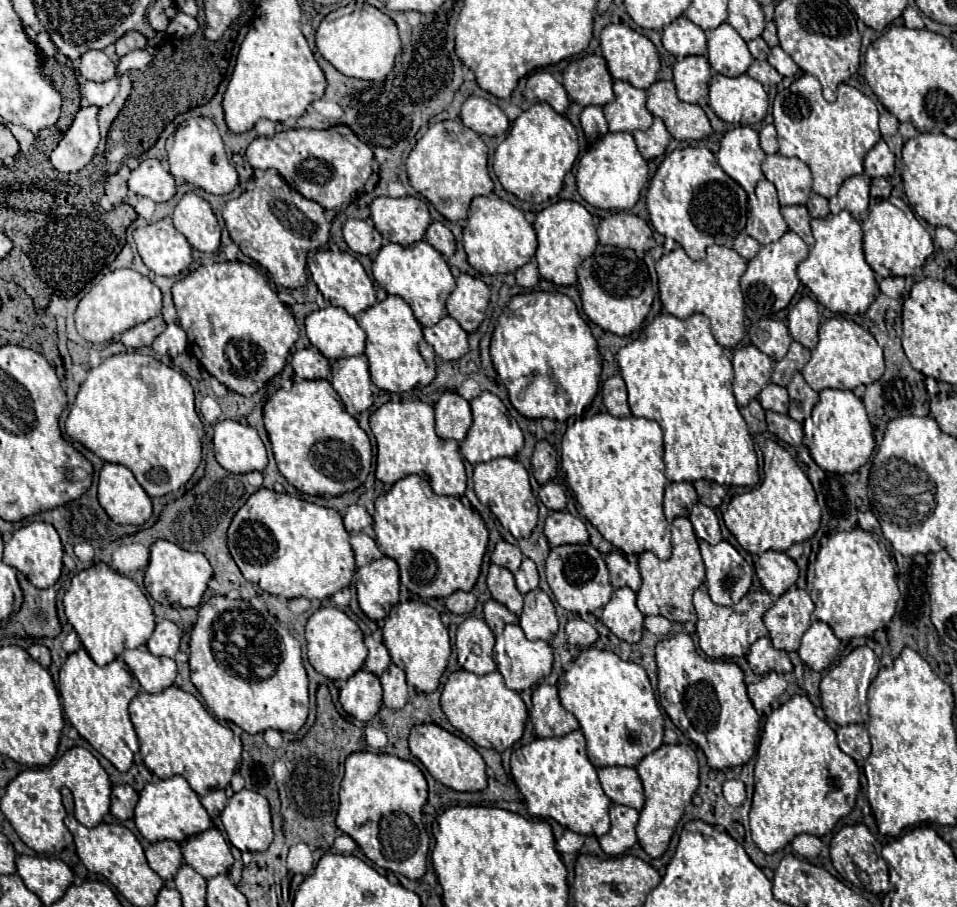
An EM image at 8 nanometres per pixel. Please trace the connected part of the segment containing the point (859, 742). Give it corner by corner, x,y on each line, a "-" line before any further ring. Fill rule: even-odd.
848,724
836,731
838,746
844,754
852,756
856,762
864,762
871,752
868,730
862,724

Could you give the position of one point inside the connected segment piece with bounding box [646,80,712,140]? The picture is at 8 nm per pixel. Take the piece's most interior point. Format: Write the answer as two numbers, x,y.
684,121

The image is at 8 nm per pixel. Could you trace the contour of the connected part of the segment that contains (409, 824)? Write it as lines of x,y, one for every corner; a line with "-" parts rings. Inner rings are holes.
356,752
346,758
346,774
340,786
336,826
362,848
376,866
418,880
426,872
430,838
422,824
422,806
428,784
422,770
408,760
390,754

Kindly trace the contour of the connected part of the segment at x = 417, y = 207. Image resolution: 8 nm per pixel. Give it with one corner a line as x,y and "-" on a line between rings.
382,196
370,204
372,220
380,234
396,244
410,246
424,238
430,226
430,212
426,202
414,196
390,198

